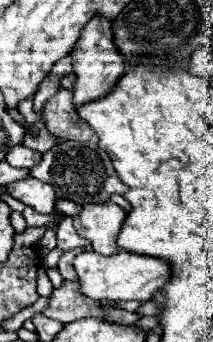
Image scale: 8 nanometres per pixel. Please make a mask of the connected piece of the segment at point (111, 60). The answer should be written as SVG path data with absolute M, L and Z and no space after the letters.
M94 16L86 26L80 36L80 40L72 48L72 64L74 64L74 74L76 74L76 84L74 84L74 98L72 104L74 108L84 106L88 102L100 100L106 94L110 94L120 80L120 76L126 72L126 60L116 52L116 46L112 44L112 28L106 18Z

